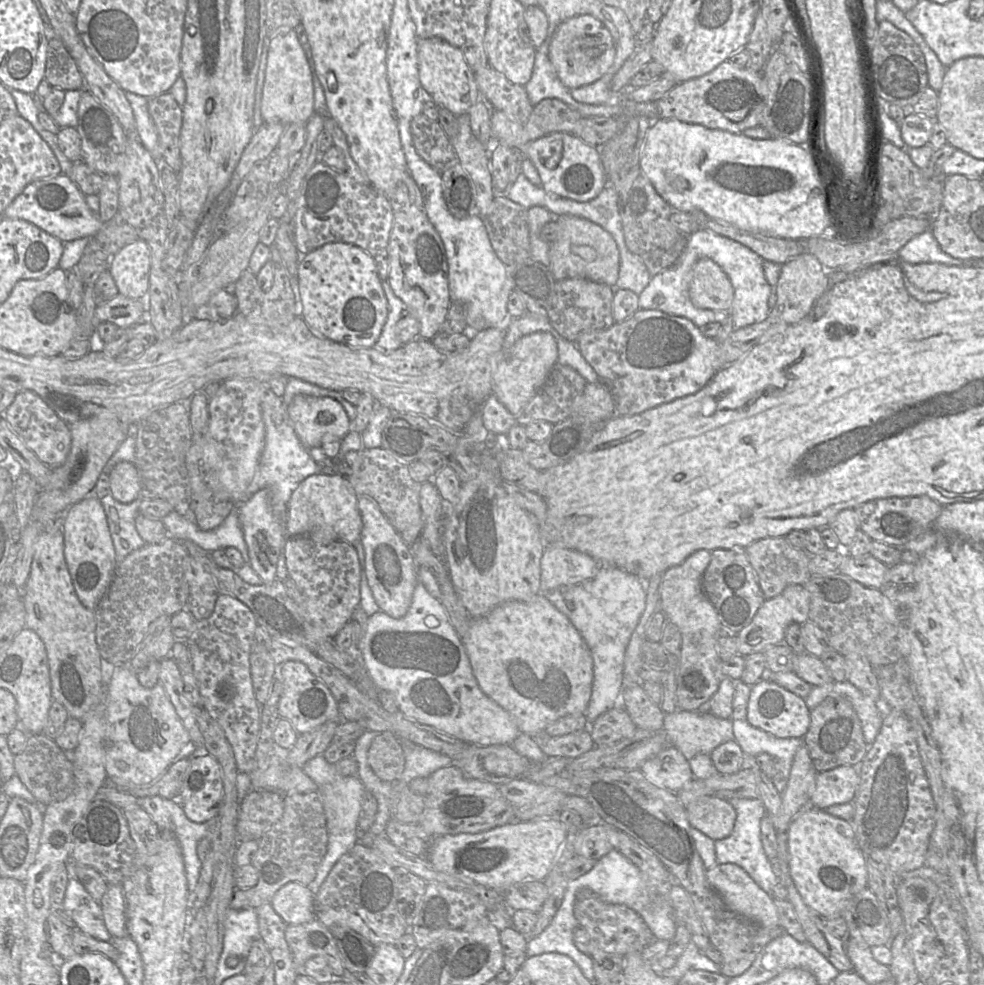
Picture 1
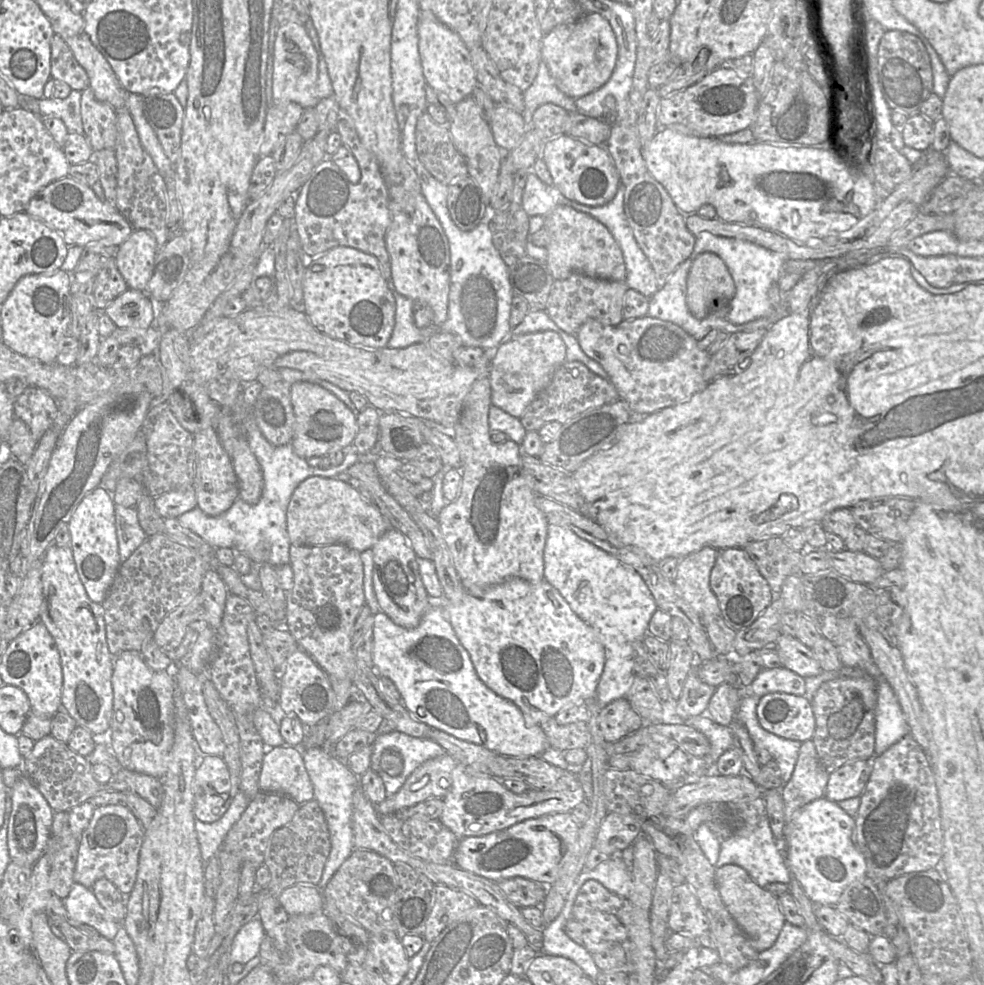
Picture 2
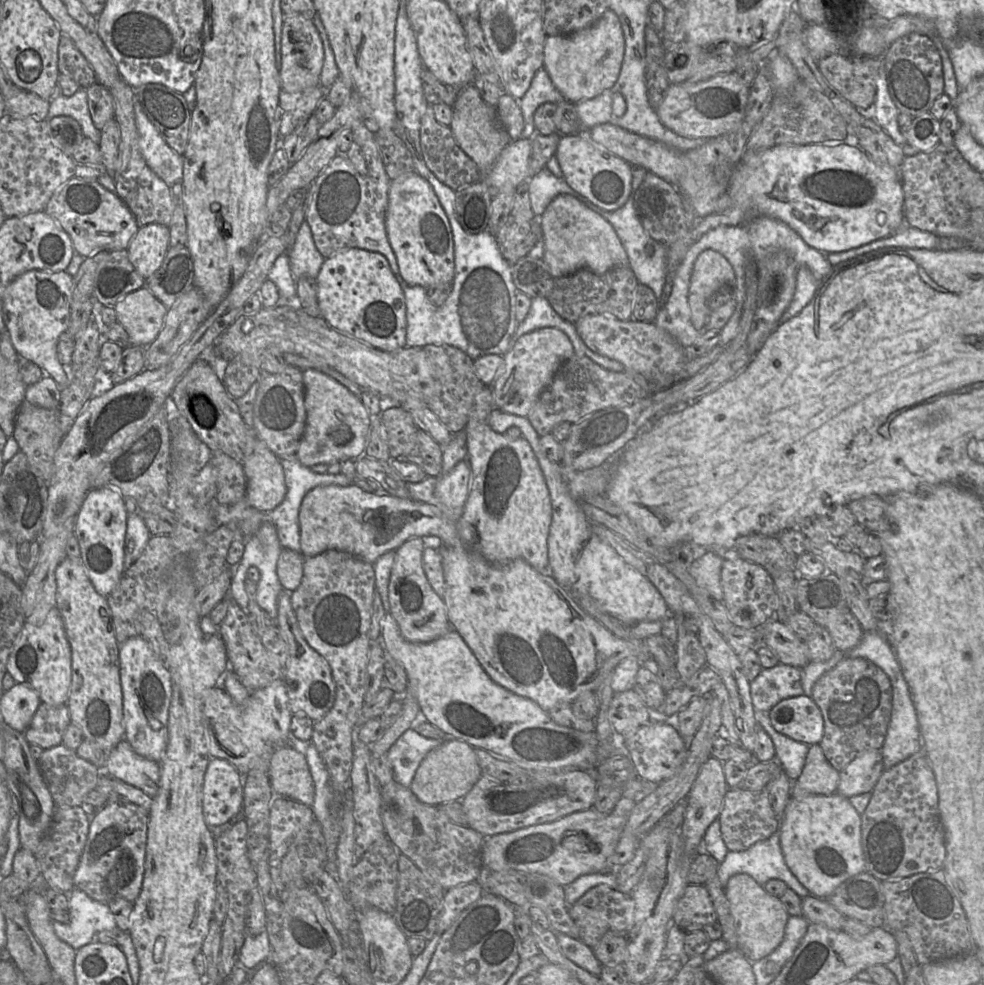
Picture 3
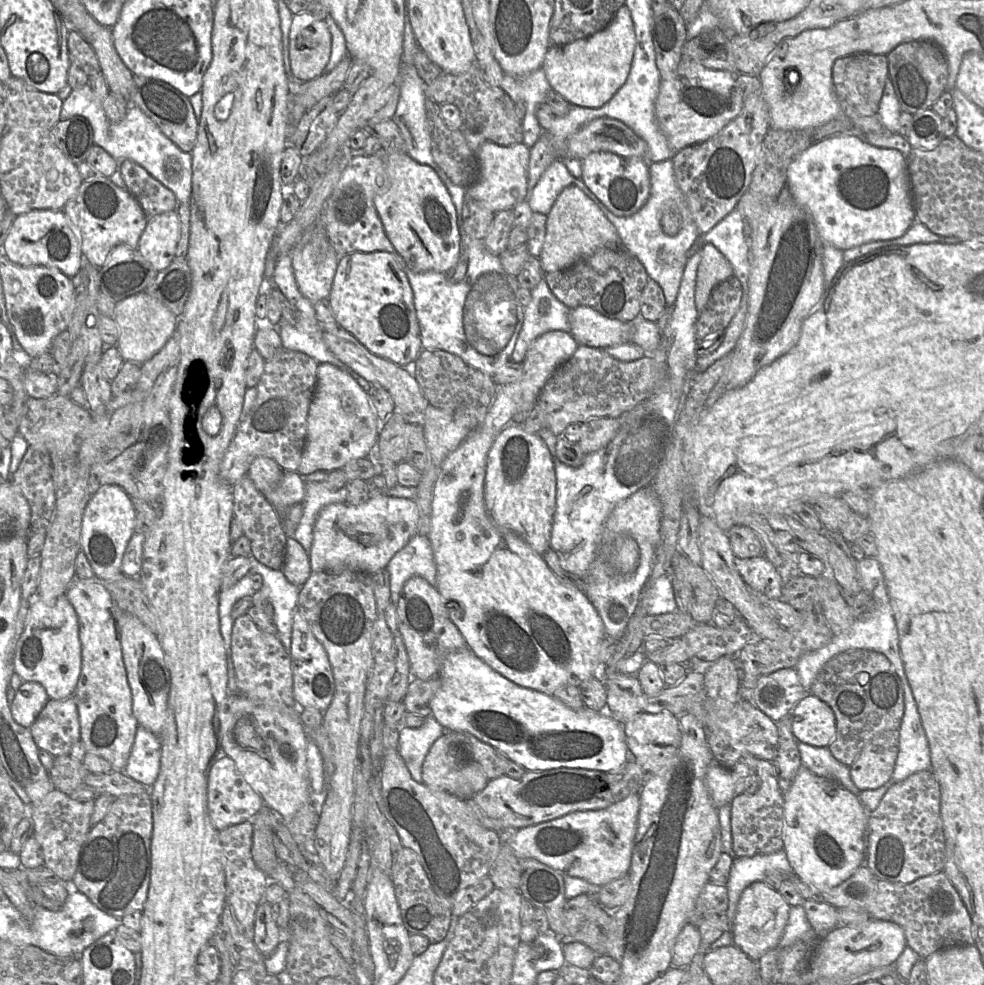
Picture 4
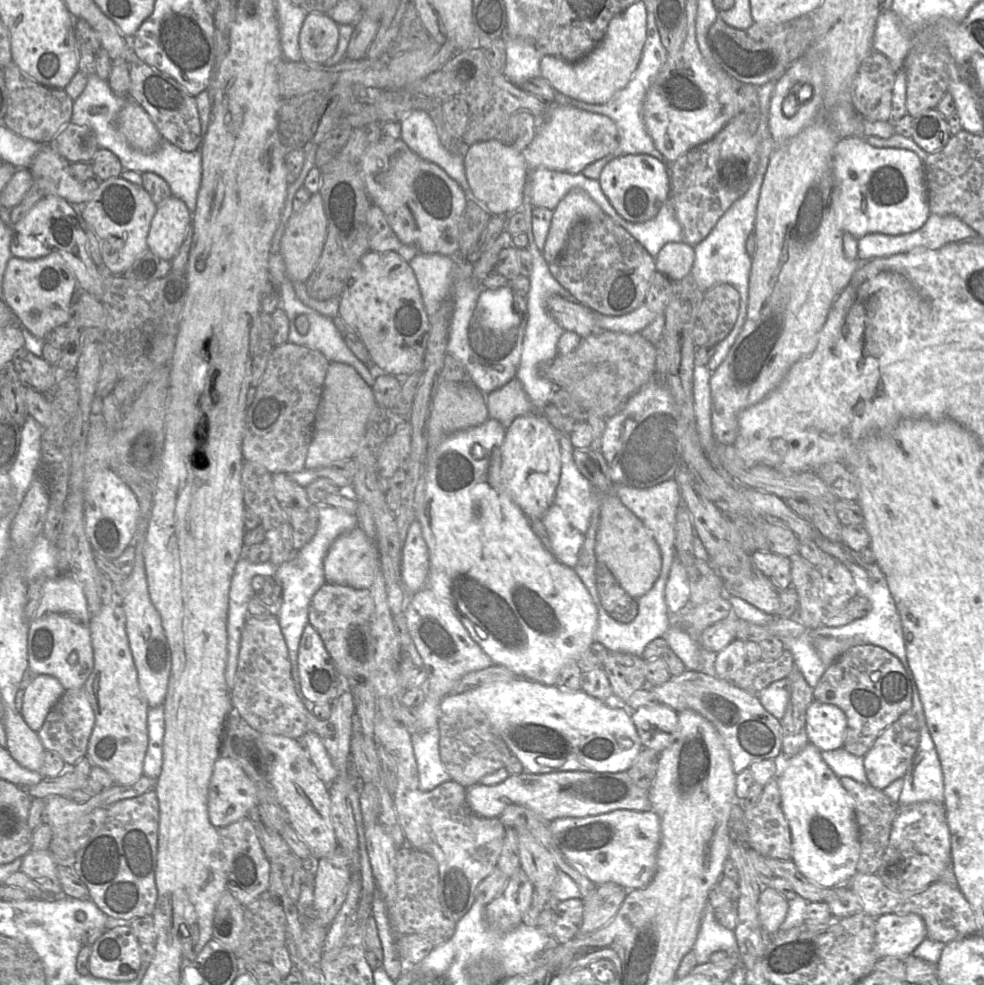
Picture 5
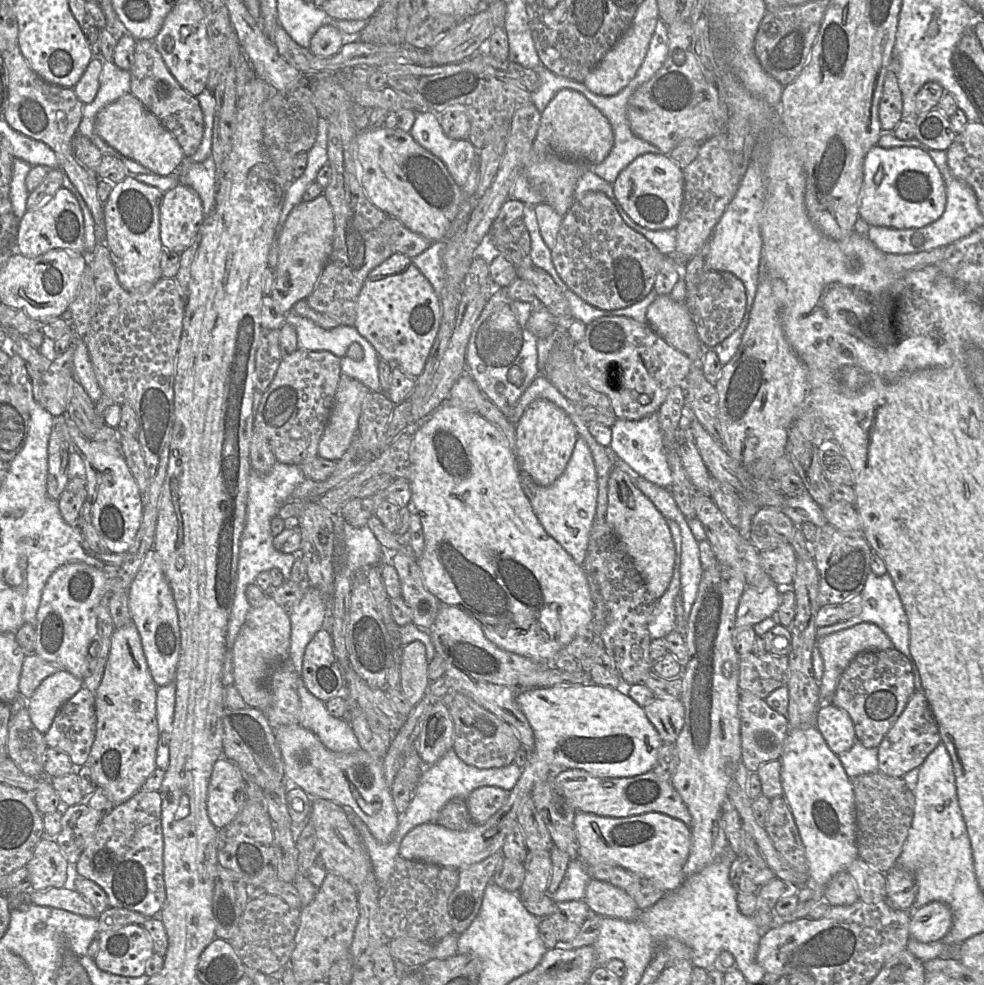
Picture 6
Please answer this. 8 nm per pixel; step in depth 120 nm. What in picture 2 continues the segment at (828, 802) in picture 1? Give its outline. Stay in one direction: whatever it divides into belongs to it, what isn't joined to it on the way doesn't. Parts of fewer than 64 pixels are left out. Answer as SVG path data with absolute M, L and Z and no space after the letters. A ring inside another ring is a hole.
M872 760L850 761L829 775L824 797L840 802L861 796L872 772Z

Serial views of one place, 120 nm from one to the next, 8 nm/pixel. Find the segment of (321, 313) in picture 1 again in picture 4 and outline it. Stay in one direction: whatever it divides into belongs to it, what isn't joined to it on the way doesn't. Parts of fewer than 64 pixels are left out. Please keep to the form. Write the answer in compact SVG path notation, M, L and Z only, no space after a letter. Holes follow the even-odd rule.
M374 251L340 256L327 302L339 326L374 355L406 368L422 351L413 291L392 254Z

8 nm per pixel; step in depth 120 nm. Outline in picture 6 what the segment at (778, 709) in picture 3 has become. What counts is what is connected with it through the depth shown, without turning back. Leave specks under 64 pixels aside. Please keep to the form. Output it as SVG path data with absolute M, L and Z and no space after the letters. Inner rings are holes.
M832 704L820 706L816 714L815 727L836 755L850 750L856 741L851 717L845 710Z

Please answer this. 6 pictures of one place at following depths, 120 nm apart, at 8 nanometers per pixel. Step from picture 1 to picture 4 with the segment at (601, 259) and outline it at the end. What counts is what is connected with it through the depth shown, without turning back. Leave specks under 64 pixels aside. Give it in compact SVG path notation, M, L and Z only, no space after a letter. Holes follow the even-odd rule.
M569 185L560 192L547 214L546 234L539 260L545 273L558 271L590 257L600 248L621 246L615 226L594 201L577 186Z

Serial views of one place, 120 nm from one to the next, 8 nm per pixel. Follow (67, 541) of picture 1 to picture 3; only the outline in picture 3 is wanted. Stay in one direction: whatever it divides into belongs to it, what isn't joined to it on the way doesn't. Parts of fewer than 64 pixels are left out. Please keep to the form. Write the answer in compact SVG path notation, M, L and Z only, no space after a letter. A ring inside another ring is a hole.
M109 487L91 489L75 517L73 529L80 548L81 562L95 590L104 597L115 589L124 572L127 517L124 497Z

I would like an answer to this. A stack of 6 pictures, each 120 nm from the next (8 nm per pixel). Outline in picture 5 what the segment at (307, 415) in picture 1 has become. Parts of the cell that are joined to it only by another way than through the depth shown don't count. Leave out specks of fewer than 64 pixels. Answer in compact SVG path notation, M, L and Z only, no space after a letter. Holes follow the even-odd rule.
M330 363L315 415L305 469L318 469L335 461L352 458L361 444L375 404L371 387L353 367L344 363Z

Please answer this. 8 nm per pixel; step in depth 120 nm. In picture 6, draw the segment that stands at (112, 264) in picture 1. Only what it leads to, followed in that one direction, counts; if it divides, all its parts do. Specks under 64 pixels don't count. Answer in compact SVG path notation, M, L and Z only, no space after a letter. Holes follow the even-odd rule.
M179 183L163 193L160 204L160 240L164 249L181 254L198 236L206 218L199 194Z

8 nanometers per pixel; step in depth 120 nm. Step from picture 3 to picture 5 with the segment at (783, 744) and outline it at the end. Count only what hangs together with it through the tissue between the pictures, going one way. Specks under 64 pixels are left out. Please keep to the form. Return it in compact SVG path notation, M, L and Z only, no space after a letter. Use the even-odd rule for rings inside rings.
M843 747L821 751L821 756L833 772L840 777L850 777L862 784L869 784L864 768L864 759L849 753Z

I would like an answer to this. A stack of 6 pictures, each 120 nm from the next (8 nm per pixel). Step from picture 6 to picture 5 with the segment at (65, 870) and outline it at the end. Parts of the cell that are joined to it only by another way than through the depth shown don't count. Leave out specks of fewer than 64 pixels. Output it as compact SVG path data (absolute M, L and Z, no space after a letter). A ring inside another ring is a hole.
M49 849L30 850L23 857L20 871L32 878L42 889L56 896L63 895L57 875L58 862Z

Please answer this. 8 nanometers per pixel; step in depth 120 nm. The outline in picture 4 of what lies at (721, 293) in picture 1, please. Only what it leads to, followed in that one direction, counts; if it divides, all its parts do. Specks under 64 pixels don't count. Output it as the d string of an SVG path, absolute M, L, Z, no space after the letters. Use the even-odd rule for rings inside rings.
M704 244L695 286L695 305L698 314L705 308L715 287L733 276L732 265L726 257L714 245Z

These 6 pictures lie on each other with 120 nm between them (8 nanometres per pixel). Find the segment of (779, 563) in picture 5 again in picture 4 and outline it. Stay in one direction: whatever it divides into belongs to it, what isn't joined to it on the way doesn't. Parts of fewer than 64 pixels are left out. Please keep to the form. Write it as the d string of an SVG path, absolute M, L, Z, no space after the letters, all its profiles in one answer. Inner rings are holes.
M764 556L735 557L735 566L747 586L770 599L781 598L781 577L774 565Z

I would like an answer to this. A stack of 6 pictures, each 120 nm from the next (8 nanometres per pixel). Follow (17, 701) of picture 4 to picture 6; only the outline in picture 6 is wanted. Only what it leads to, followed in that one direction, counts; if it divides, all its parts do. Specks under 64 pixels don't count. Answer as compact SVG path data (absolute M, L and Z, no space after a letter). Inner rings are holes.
M65 670L46 677L27 700L27 708L34 726L45 734L61 706L81 687L83 681Z

